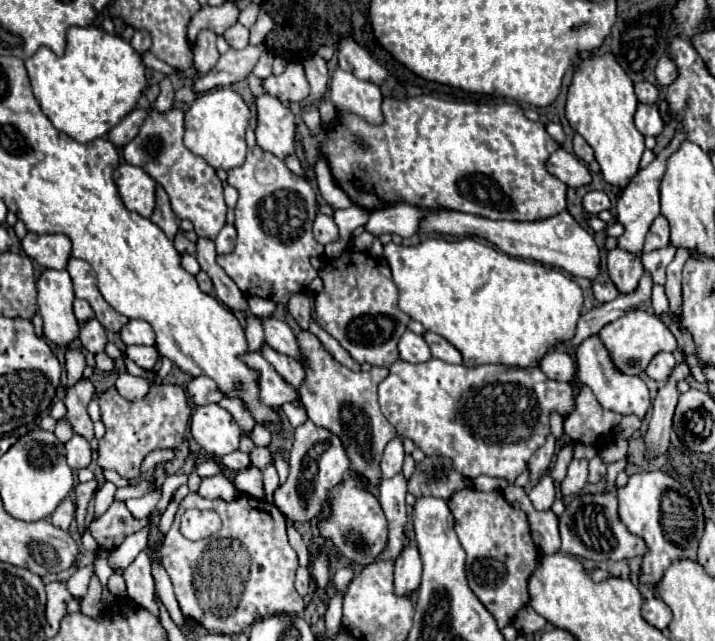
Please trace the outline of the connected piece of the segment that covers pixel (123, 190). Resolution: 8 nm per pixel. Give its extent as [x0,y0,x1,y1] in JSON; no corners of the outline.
[113,162,155,218]

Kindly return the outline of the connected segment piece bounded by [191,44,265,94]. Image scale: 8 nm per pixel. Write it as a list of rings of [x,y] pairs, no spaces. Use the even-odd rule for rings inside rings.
[[[263,44],[247,46],[243,50],[229,48],[207,74],[193,80],[191,90],[199,94],[199,92],[207,92],[207,90],[213,90],[213,88],[219,88],[219,86],[229,86],[233,82],[245,80],[247,74],[257,64],[263,50],[265,50]]]

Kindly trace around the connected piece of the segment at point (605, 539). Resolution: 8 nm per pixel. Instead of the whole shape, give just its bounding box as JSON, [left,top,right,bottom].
[559,492,645,562]

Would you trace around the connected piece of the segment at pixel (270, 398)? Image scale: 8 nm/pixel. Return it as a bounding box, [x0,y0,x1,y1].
[245,352,299,408]

